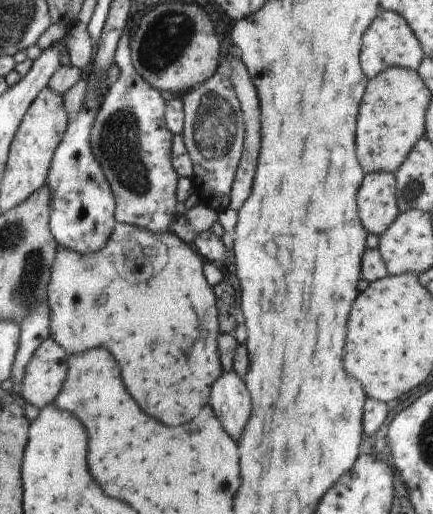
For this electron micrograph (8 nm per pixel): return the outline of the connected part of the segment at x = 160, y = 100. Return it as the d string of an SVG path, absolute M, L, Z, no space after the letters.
M129 28L124 32L116 60L122 67L122 75L105 95L92 132L92 148L117 196L118 222L148 228L152 232L170 232L176 216L179 176L173 167L174 134L166 124L167 100L158 88L138 74Z

